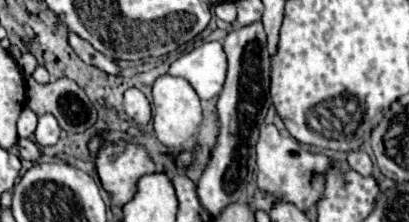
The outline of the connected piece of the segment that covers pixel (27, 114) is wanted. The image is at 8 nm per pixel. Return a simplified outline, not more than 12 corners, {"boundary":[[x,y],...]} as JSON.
{"boundary":[[24,108],[18,118],[18,136],[30,138],[38,122],[36,112]]}

